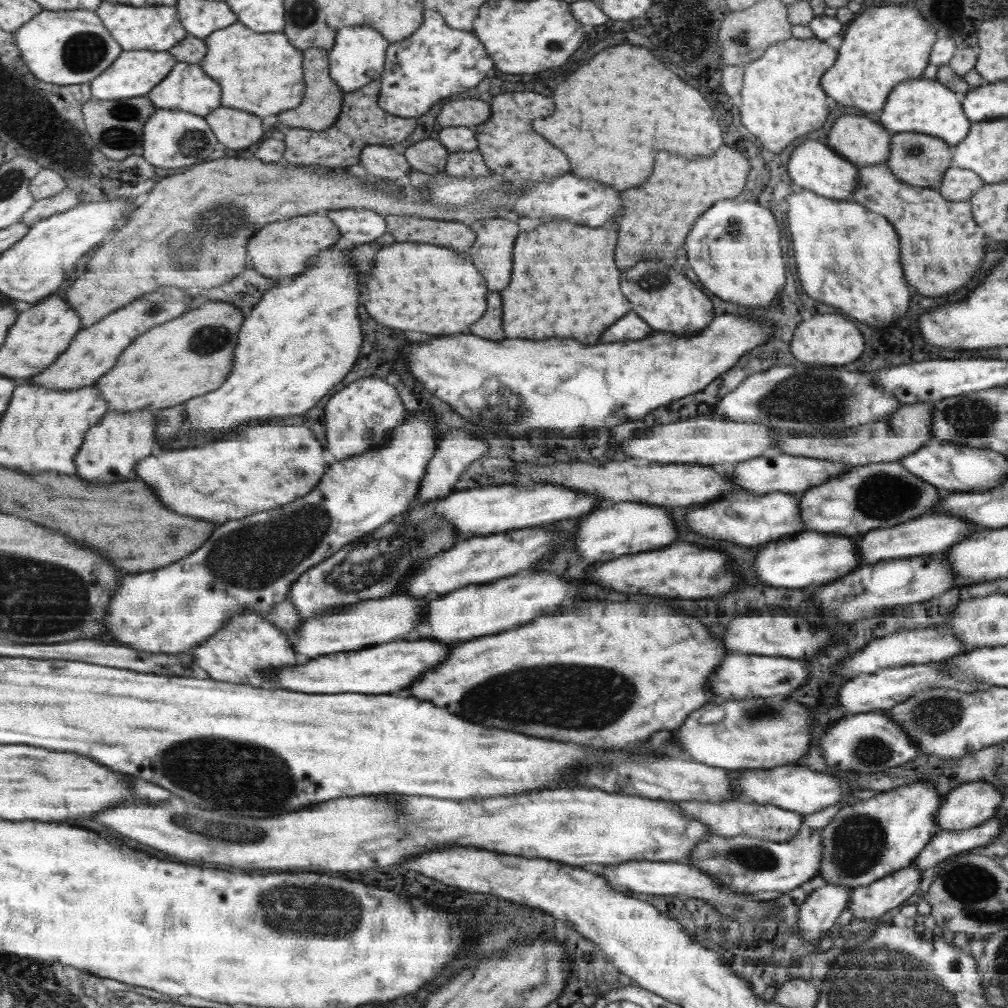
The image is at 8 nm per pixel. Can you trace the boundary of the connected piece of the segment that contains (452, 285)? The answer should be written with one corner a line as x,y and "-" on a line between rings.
394,244
382,248
374,256
374,268
370,280
366,282
366,288
368,288
368,302
364,304
364,308
378,324
396,330
426,332
436,336
460,334
470,324
480,320
480,316
486,310
486,294
488,294
484,278
468,260
460,258
454,250
440,248
434,244

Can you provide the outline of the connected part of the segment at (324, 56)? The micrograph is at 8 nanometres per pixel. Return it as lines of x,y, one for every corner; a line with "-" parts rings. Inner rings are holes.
309,48
303,52
304,79
306,94
300,108
292,112
282,112
278,120
289,128
304,128
322,131
330,128
342,114
343,96
345,93
331,78
329,73
329,51
324,48

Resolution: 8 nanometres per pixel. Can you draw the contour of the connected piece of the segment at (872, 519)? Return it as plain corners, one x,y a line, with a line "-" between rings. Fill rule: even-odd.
899,461
888,464
868,464
851,467
846,474
828,480
828,484
795,494
799,497
806,530
854,538
870,531
890,528
916,519
920,514
932,514
943,492
908,472

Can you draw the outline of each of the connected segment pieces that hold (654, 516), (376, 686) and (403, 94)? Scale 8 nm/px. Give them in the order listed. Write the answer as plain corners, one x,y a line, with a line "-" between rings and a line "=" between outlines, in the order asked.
607,504
596,508
586,516
580,516
579,524
576,524
574,548
580,552
580,556
586,562
600,560
602,554
612,554
614,558
626,556
626,554
638,554
646,550
658,550
668,544
672,544
678,538
676,524
672,516
661,506
650,504
=
432,639
396,640
392,644
380,644
376,648
366,648
360,652
338,652
334,655
303,659
294,666
267,672
265,676
268,676
274,687
313,695
335,695
338,692
356,692
360,695
401,694
430,668
444,662
451,647
=
428,10
426,16
428,20
424,20
424,28
420,28
420,32
414,32
408,40
392,42
387,48
386,66
379,79
382,88
379,104
394,116
422,116
438,100
480,84
494,66
472,32
448,28
444,18
434,10

